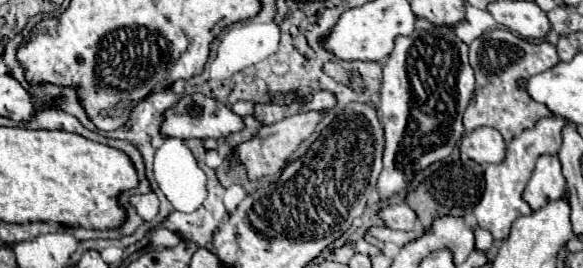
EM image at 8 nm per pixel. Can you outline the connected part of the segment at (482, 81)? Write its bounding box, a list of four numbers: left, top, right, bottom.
[463,29,559,141]

